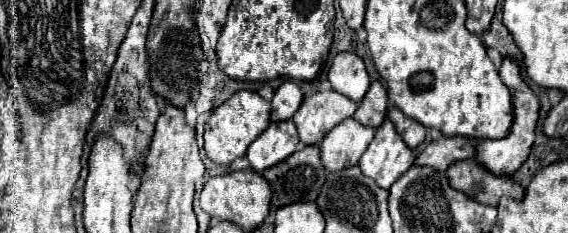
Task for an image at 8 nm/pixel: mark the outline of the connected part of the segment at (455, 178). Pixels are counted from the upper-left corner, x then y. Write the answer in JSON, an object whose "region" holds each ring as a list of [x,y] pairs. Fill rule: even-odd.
{"region":[[[473,159],[453,163],[447,169],[449,185],[457,191],[463,191],[471,199],[481,201],[483,205],[497,205],[503,195],[511,199],[523,197],[523,187],[515,183],[511,177],[493,177],[483,167],[479,167]]]}

